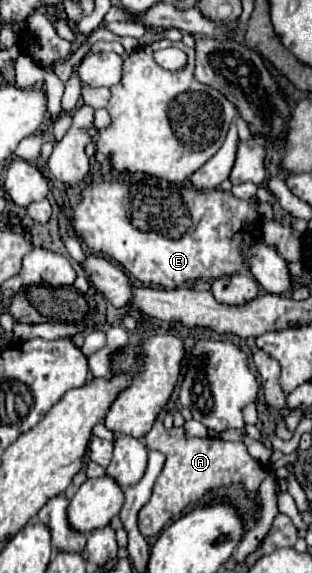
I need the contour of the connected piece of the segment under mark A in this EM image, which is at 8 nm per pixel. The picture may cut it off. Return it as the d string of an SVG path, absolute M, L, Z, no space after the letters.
M158 418L154 428L146 434L146 446L150 450L160 450L166 454L166 464L156 478L156 484L152 488L152 496L148 504L142 506L138 514L138 528L144 538L158 536L162 528L172 520L180 518L182 512L198 502L204 494L214 494L220 488L228 488L232 484L240 484L248 498L256 500L260 484L266 476L270 476L270 470L262 466L260 462L254 462L254 458L248 454L244 442L226 442L220 438L186 438L182 428L172 428L170 432L164 430L162 420Z

